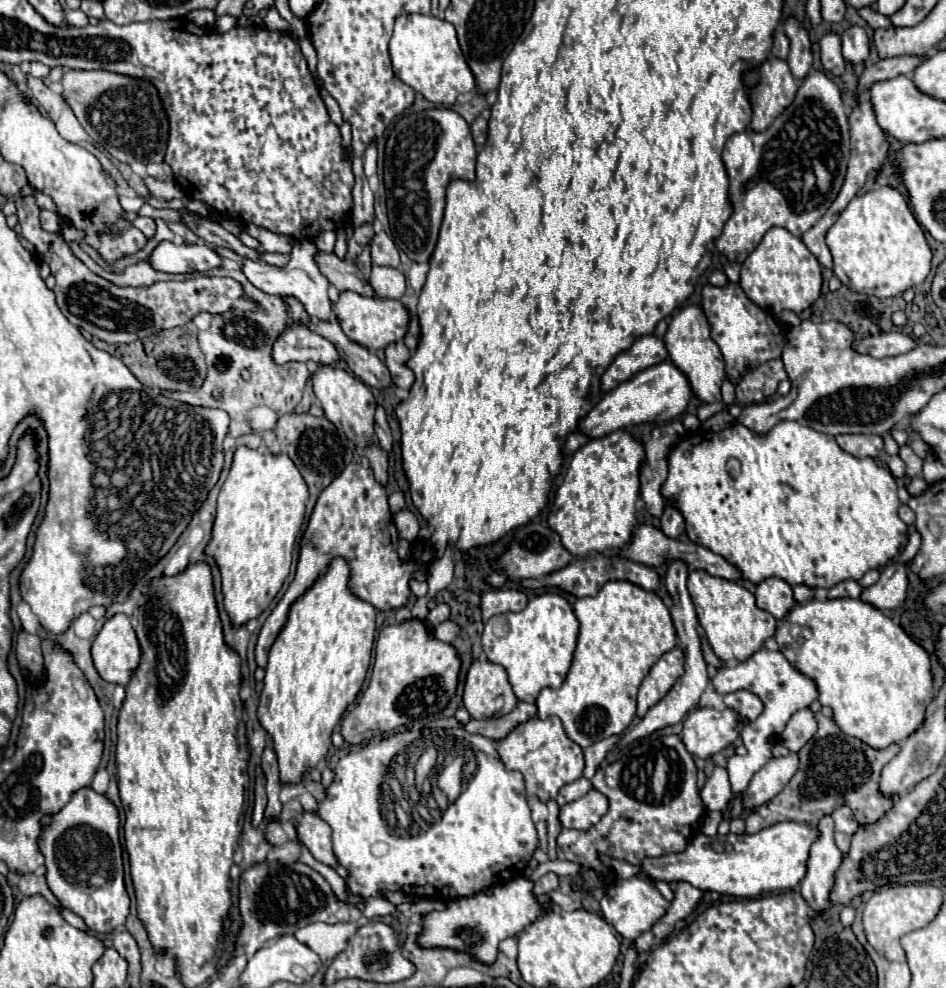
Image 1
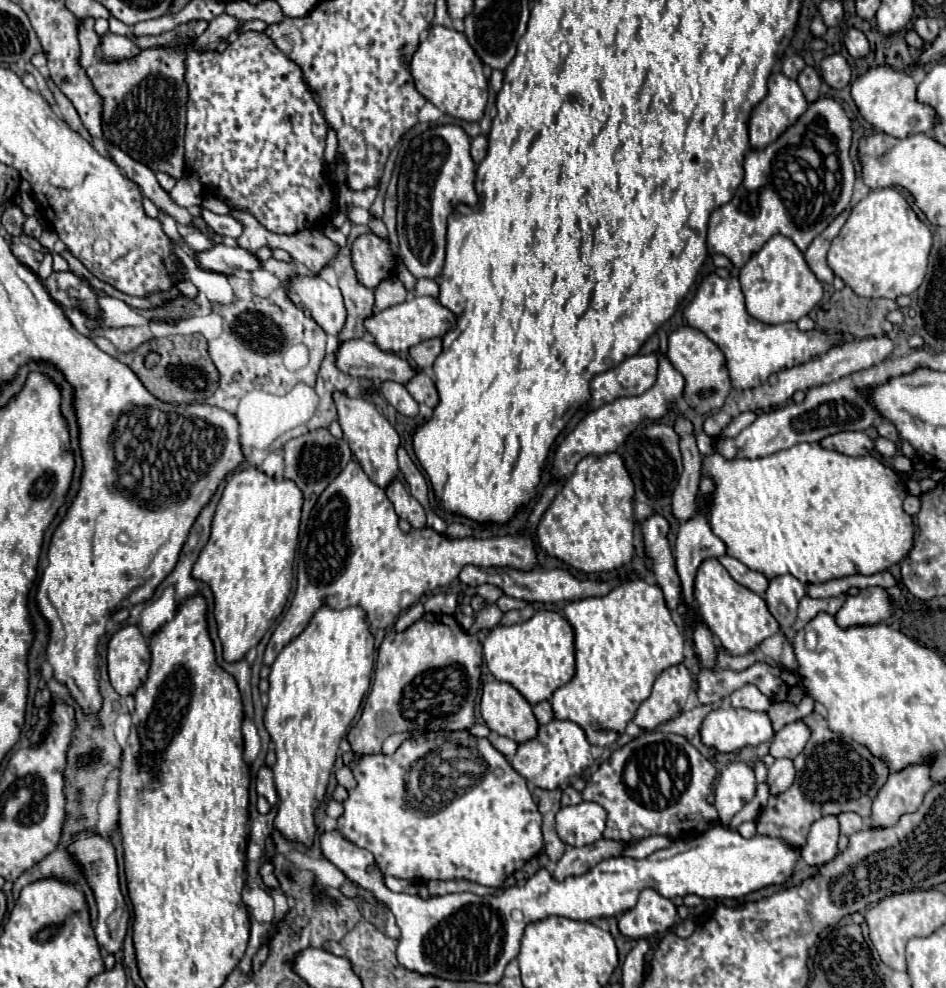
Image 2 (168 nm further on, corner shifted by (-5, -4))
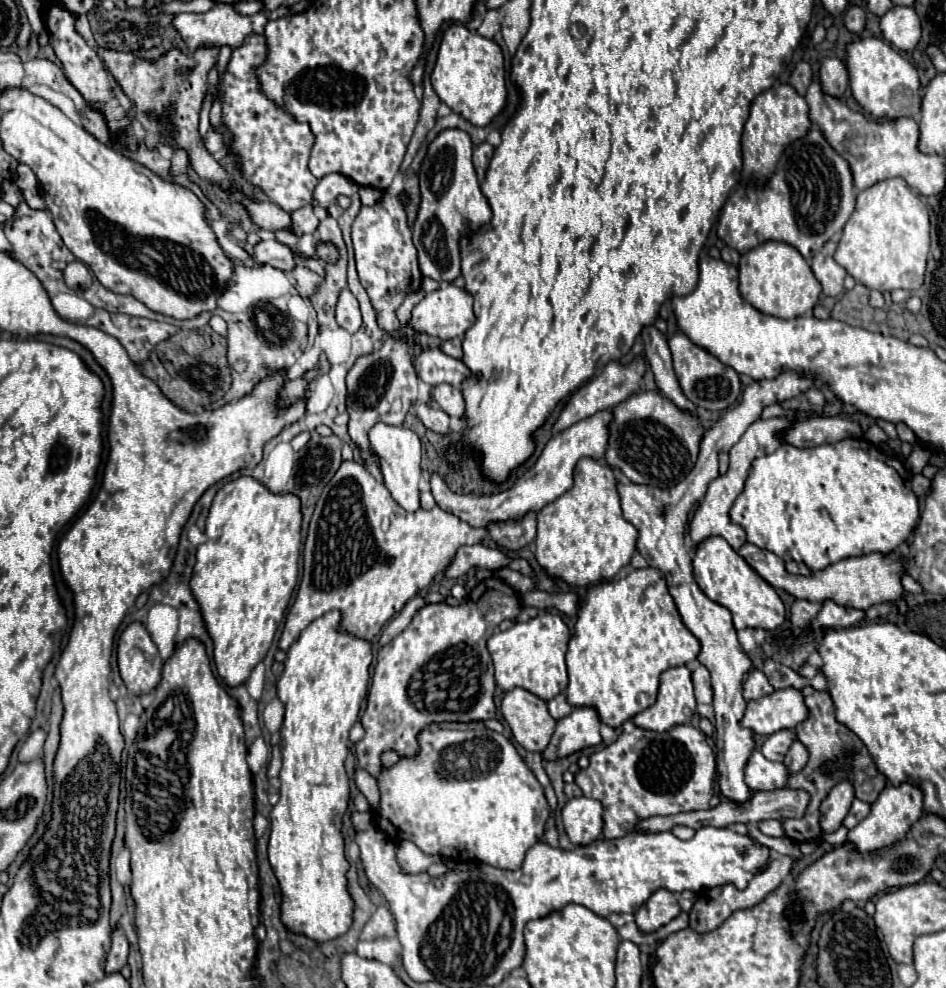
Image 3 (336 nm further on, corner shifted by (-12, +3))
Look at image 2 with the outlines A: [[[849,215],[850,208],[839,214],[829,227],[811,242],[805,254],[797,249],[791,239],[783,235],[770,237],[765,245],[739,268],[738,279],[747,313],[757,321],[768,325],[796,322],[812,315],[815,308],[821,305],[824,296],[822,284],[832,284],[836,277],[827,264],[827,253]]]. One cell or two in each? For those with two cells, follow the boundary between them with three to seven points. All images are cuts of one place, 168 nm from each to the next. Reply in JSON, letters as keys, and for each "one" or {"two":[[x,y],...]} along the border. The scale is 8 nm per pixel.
{"A":{"two":[[804,254],[803,258],[807,267],[821,284]]}}

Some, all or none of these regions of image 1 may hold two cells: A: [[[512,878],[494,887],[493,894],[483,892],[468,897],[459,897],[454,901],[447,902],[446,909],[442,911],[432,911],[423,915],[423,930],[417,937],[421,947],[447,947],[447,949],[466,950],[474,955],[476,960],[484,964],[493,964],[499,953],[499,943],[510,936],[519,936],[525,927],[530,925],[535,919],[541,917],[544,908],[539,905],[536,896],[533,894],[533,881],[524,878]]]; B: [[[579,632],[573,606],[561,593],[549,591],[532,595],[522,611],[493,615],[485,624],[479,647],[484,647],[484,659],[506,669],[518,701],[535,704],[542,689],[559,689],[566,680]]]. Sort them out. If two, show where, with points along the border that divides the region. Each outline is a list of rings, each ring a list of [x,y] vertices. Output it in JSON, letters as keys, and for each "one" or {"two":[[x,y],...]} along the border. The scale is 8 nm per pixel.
{"A":"one","B":"one"}

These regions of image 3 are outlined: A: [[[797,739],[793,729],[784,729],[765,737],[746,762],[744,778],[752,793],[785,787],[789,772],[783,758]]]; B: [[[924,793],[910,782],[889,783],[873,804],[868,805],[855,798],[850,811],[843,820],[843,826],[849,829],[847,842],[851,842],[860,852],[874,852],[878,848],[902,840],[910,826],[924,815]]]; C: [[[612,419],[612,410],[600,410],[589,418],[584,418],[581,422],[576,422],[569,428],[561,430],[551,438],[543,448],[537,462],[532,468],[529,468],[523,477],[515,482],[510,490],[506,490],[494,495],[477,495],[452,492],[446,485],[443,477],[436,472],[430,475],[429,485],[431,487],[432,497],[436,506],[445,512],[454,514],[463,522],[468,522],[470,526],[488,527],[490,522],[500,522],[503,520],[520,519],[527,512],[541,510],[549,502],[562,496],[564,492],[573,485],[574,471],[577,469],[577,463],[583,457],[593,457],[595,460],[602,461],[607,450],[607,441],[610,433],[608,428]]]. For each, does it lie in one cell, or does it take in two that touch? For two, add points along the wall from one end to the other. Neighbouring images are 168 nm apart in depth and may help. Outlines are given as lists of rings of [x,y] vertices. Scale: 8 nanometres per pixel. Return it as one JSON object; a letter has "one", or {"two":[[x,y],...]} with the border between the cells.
{"A":{"two":[[759,747],[769,759],[782,763]]},"B":{"two":[[871,805],[869,812],[849,829]]},"C":"one"}

